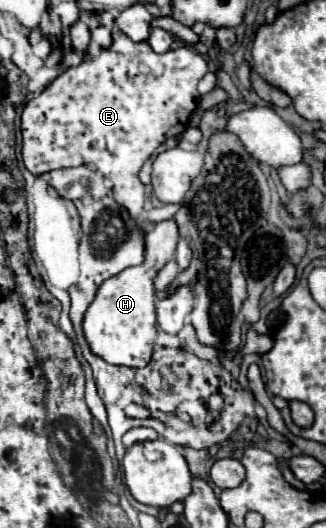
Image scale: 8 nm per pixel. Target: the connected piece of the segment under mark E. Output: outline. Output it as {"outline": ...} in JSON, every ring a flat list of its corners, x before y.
{"outline":[[114,30,112,34,112,46,106,48,106,50,100,50,98,56,88,56,80,66,76,68,68,68,64,74,60,74,40,96,36,96,34,100,30,100,22,112,22,160,24,160,24,166,34,174,34,176,40,176,44,172,50,172,50,170,58,170,58,168,70,168,70,166,80,166,80,164,92,164,98,172,102,172,106,178,112,180,114,184,114,198,118,204,126,206,126,210,130,210,130,216,142,224,142,206,144,206,144,184,138,180,138,172,142,168,142,164,152,156,152,152,170,136,178,136,182,134,186,128,188,128,188,120,190,120,190,114,196,110,198,106,198,80,208,72,208,64,206,60,194,52,194,50,188,50,186,46,182,48,176,48,176,50,168,50,164,54,156,54,148,42,130,42,130,38,126,38,126,34,122,34,120,30]]}

